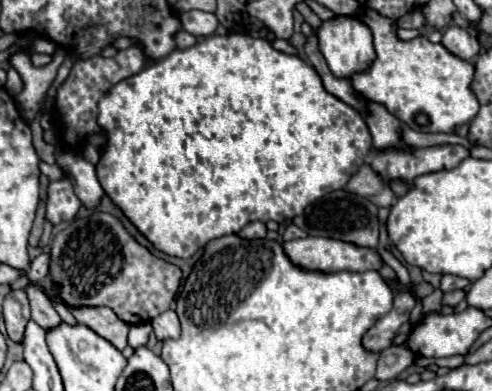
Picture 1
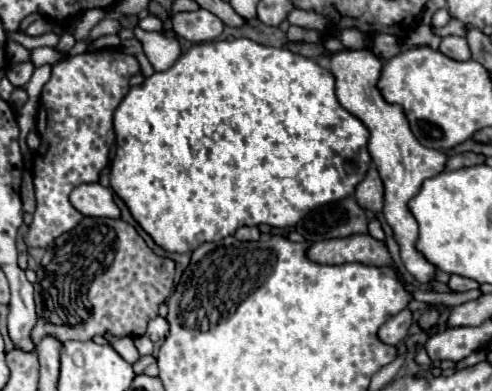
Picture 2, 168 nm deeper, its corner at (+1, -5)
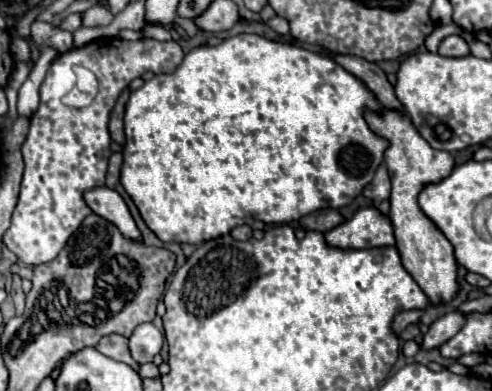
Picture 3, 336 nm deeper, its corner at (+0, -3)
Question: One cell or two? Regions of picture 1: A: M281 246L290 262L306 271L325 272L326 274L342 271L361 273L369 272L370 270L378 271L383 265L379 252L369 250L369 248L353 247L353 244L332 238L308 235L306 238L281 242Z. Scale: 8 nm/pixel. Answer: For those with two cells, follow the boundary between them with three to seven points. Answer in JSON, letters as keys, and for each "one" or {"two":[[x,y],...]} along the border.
{"A":"one"}

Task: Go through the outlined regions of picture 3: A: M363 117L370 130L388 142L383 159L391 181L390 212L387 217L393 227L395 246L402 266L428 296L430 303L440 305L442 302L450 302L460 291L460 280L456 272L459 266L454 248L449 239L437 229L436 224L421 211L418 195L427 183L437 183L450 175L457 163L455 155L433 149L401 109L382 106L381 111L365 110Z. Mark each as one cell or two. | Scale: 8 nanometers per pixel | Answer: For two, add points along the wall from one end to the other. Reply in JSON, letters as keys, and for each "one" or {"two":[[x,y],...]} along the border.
{"A":"one"}

